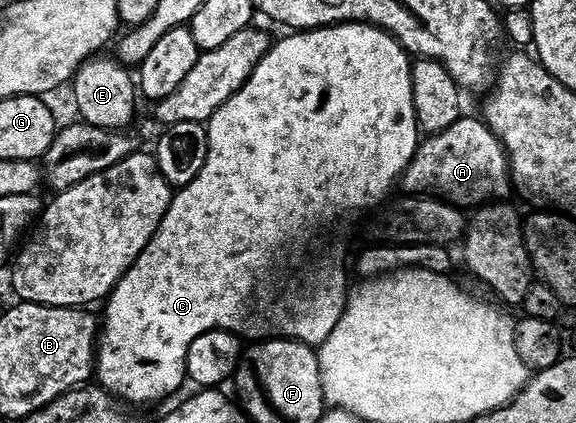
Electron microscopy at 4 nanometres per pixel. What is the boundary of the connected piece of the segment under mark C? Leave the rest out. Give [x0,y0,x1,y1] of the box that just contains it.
[95,21,419,406]

